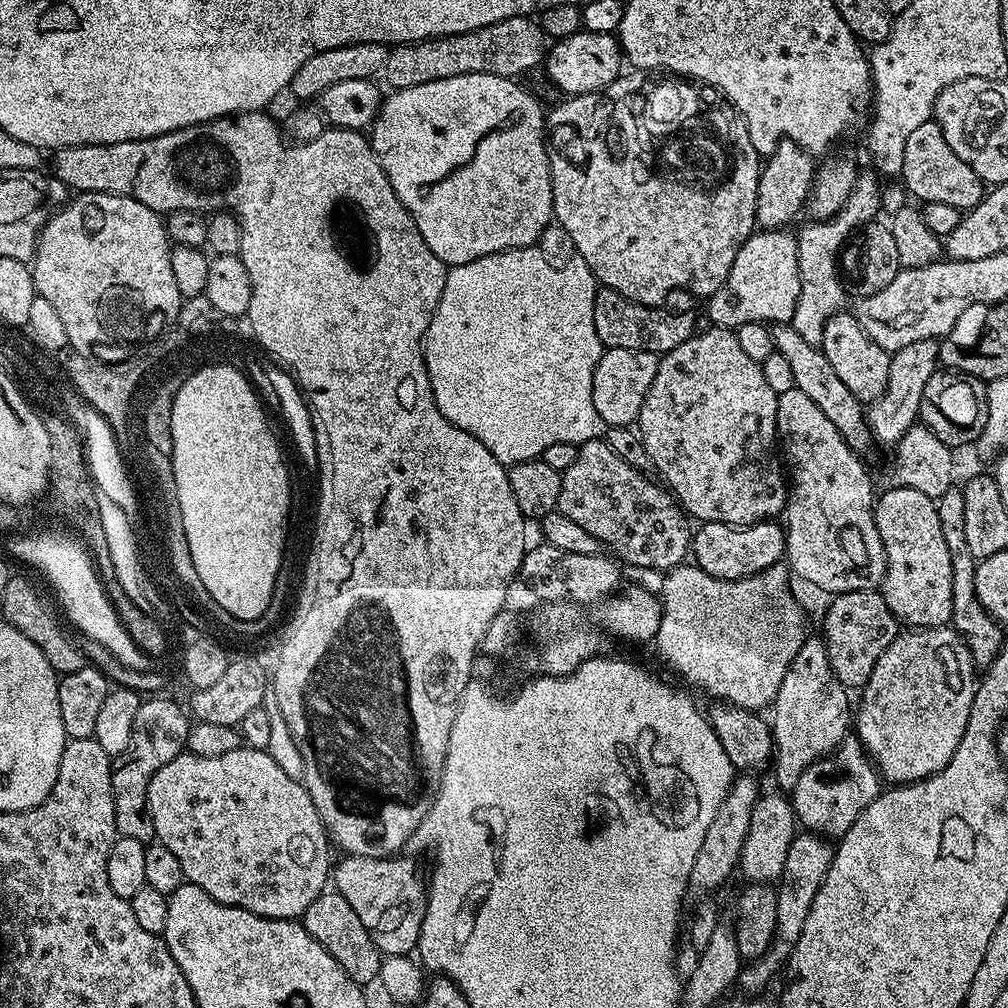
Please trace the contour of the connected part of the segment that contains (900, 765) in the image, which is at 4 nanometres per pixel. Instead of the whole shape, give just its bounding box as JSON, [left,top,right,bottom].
[854,626,978,785]

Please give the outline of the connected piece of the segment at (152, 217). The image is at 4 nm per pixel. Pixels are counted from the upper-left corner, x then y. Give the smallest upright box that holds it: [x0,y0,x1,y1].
[30,192,182,364]

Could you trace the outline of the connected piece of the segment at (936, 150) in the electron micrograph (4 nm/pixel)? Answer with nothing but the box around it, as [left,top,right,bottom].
[899,118,986,210]

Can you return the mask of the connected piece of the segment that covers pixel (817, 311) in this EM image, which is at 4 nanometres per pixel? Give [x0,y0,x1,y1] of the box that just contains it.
[791,169,882,347]

